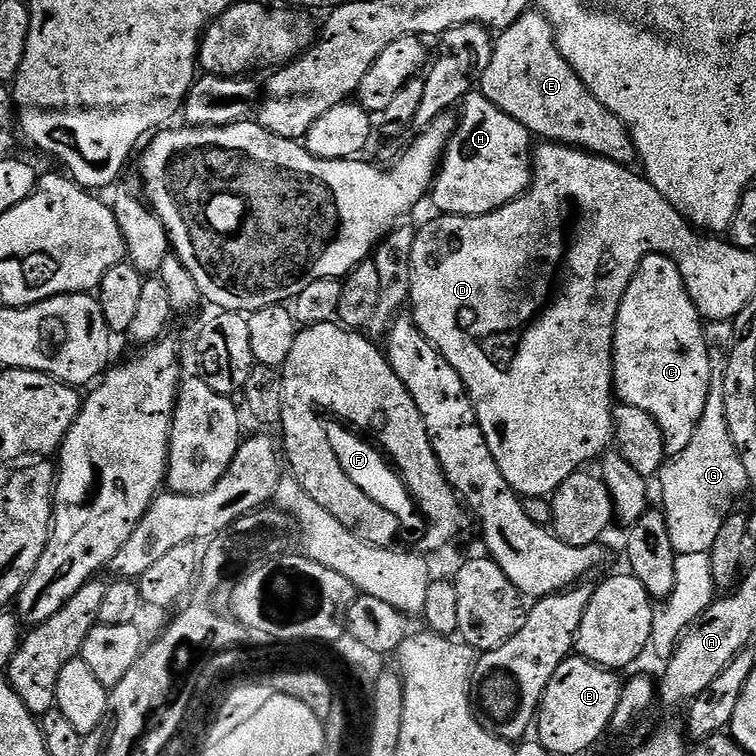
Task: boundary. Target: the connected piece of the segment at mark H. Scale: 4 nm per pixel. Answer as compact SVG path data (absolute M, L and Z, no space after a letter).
M473 90L464 97L458 108L456 128L444 149L436 179L432 181L430 200L436 203L436 212L446 216L485 216L498 210L503 204L518 199L528 191L534 179L534 137L522 122L510 118L494 102L484 97L483 92Z

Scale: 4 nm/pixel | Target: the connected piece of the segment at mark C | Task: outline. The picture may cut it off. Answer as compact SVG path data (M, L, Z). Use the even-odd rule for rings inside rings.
M663 254L644 256L618 306L612 335L612 387L619 403L638 406L638 410L646 410L650 418L658 422L664 435L664 450L669 457L676 457L686 450L706 408L711 368L704 337L705 325L692 301L691 291L684 285L684 275L672 258Z

